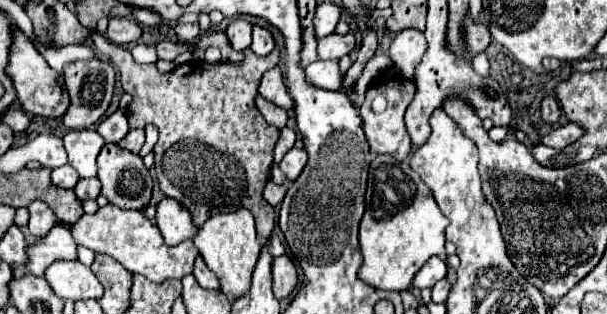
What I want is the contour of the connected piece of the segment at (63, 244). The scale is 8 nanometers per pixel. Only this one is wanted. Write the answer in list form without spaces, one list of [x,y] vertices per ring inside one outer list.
[[[56,225],[48,233],[48,237],[44,237],[36,245],[28,247],[26,269],[36,277],[44,277],[44,271],[50,263],[78,259],[76,247],[78,245],[76,245],[72,233],[64,225]]]

